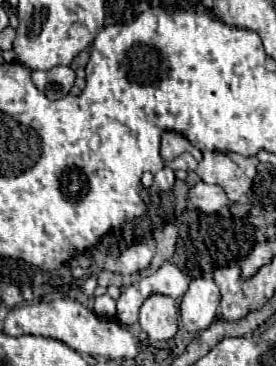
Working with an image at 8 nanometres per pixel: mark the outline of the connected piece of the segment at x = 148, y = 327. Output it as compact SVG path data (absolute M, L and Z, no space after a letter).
M163 294L149 296L139 312L141 330L153 340L169 340L179 326L179 312L175 300Z

